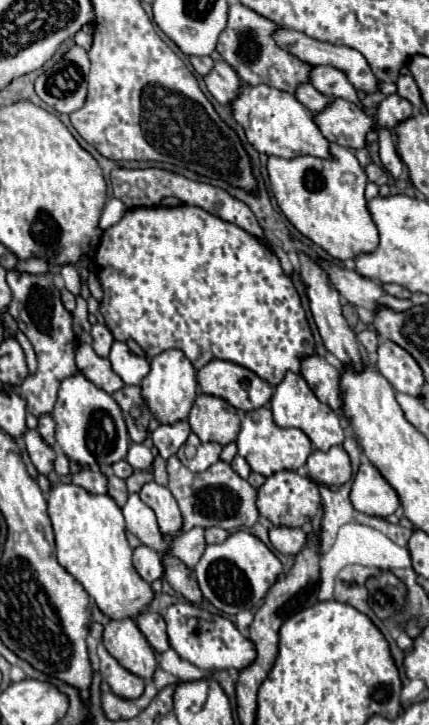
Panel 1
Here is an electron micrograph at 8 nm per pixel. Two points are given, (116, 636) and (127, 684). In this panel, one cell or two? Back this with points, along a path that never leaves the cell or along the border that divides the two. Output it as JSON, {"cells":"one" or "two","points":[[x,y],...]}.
{"cells":"two","points":[[102,644],[107,649],[107,652],[113,658],[116,658],[123,668],[146,681]]}

